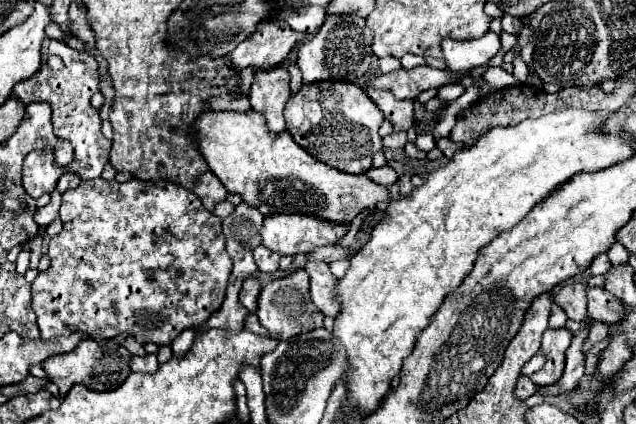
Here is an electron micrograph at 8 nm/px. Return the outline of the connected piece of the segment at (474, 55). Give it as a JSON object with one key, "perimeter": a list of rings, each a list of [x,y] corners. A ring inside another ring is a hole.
{"perimeter":[[[487,32],[477,40],[445,40],[441,44],[443,60],[449,70],[471,70],[489,62],[501,48],[499,34]]]}

